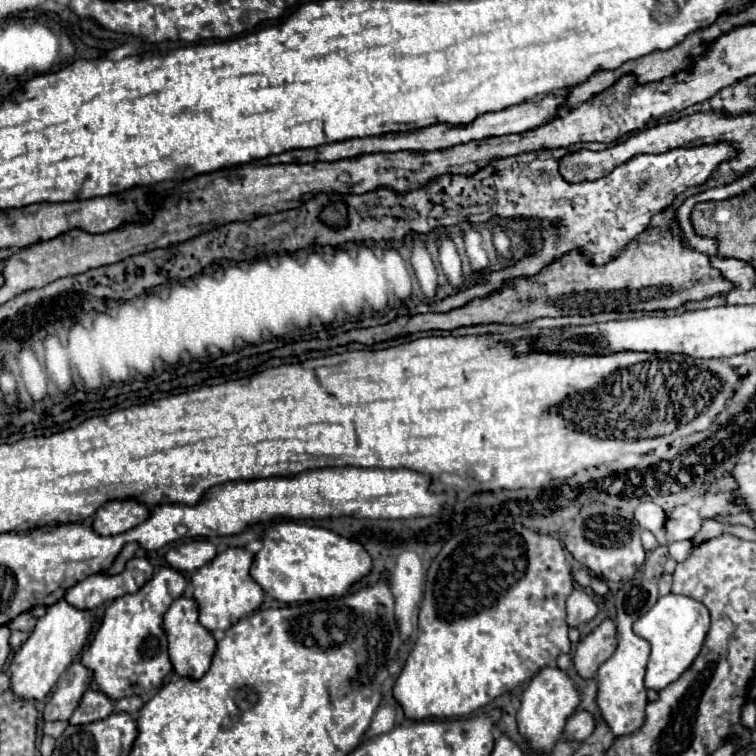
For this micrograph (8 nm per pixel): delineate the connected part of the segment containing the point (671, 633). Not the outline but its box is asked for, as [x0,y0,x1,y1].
[633,593,709,691]

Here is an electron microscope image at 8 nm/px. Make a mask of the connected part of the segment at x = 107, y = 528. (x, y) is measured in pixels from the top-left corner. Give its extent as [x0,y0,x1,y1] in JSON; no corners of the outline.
[91,499,149,535]

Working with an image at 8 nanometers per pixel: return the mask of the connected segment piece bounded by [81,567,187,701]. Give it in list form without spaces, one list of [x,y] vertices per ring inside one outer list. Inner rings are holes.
[[[161,567],[153,575],[153,579],[147,581],[137,593],[123,595],[105,609],[101,627],[85,649],[81,663],[93,671],[97,687],[109,699],[117,701],[129,695],[147,697],[173,671],[167,655],[163,613],[175,599],[183,597],[185,587],[187,579],[179,571],[171,567]]]

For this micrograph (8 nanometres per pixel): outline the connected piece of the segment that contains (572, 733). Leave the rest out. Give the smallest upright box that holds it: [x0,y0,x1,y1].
[565,711,595,741]

